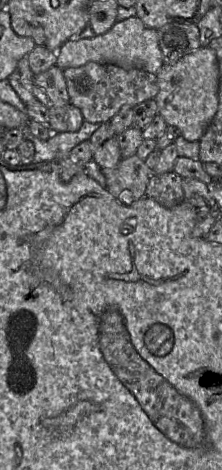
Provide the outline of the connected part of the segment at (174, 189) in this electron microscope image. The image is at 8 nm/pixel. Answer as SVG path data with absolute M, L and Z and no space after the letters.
M175 172L162 175L151 173L145 197L156 200L166 208L174 207L184 201L183 178Z

